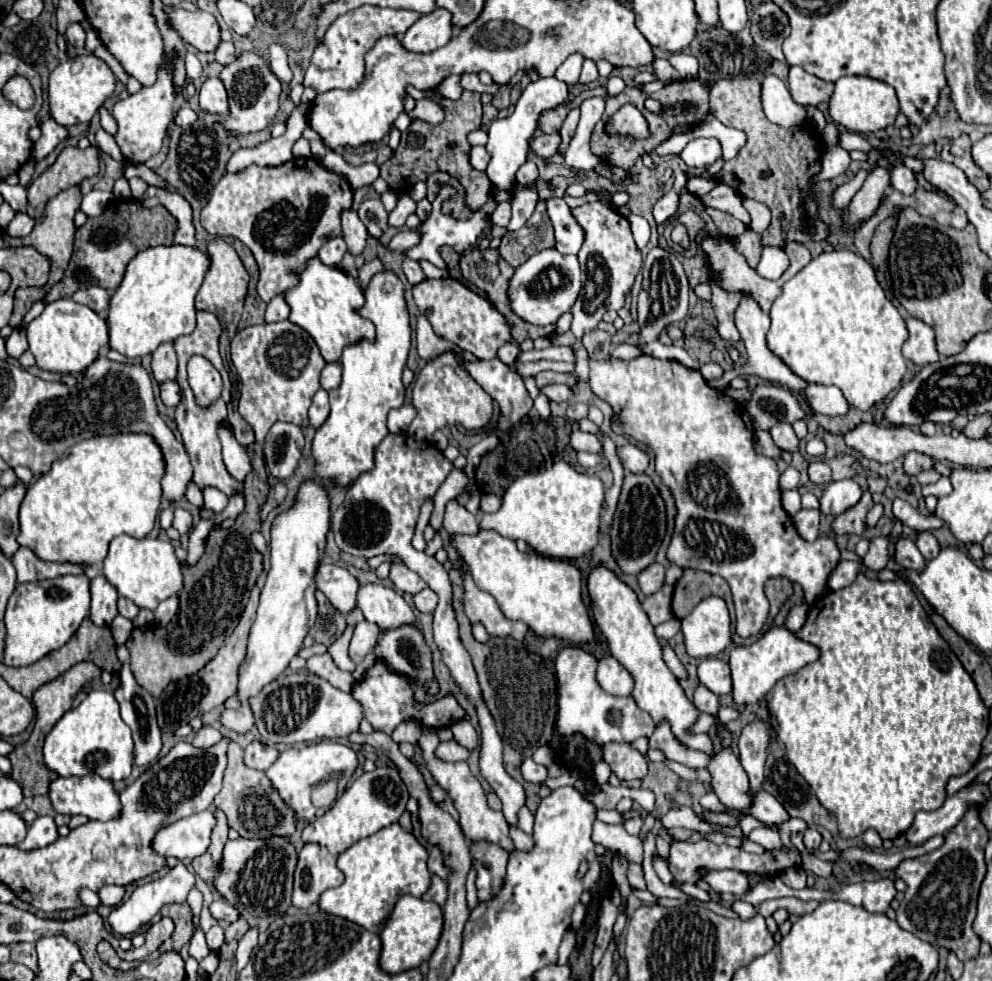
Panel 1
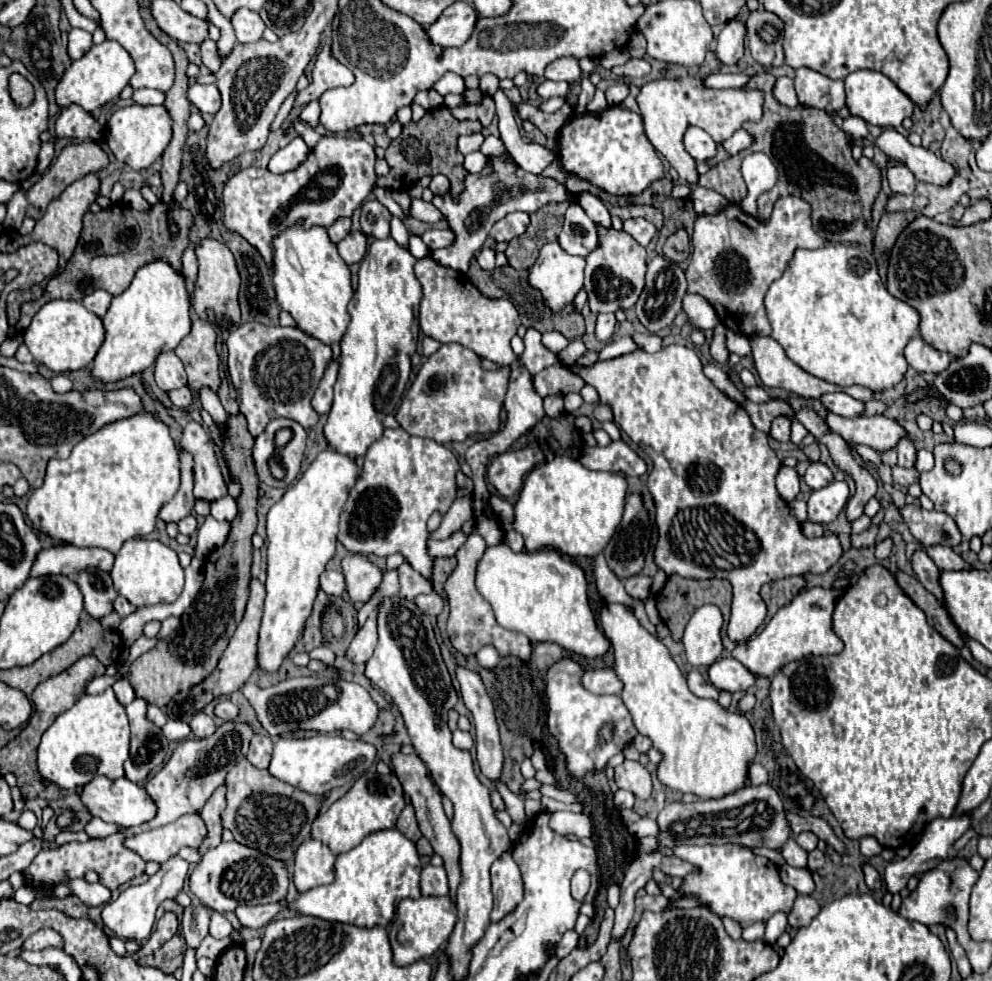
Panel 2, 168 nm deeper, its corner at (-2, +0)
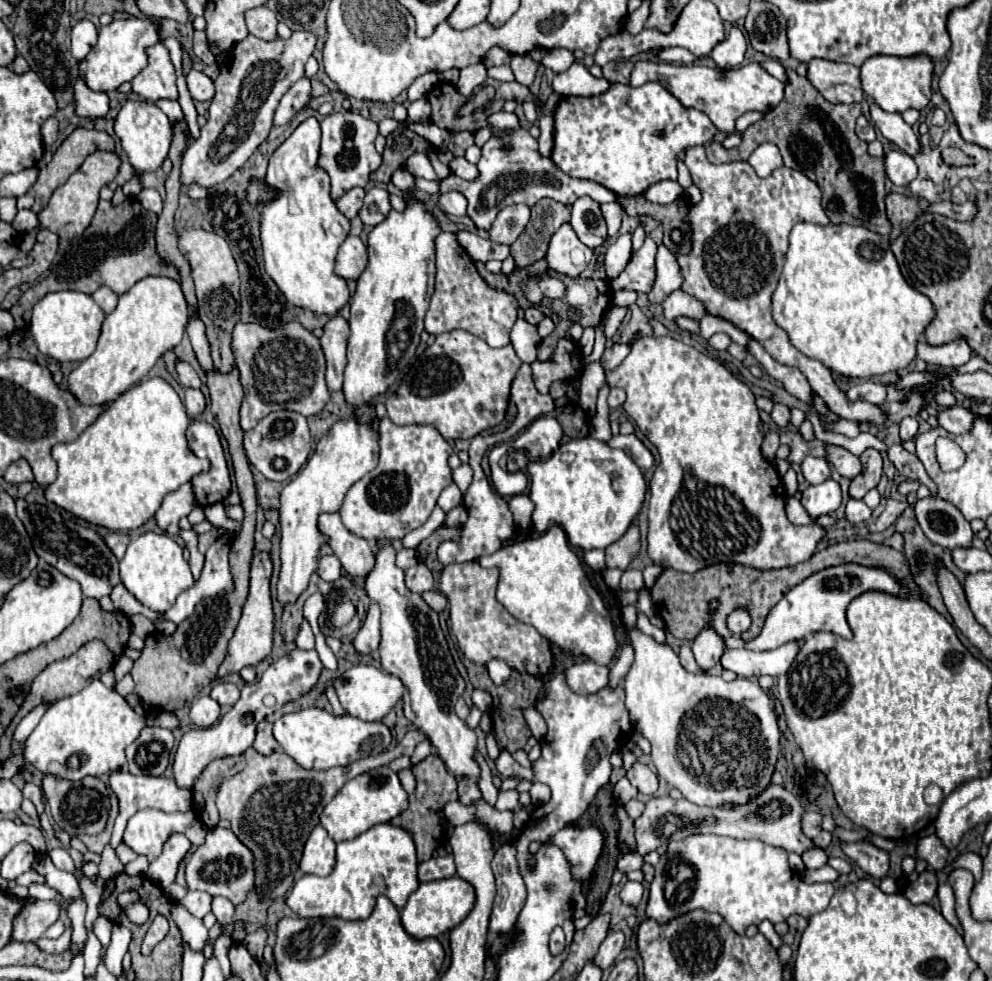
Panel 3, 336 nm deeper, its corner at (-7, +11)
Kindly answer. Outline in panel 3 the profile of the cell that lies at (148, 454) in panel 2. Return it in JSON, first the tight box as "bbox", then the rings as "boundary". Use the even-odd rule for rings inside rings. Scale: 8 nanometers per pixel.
{"bbox":[44,378,208,530],"boundary":[[[162,378],[142,380],[124,392],[118,400],[108,404],[108,408],[90,424],[74,442],[56,444],[52,448],[52,458],[58,464],[58,478],[44,488],[44,498],[62,510],[108,530],[136,530],[154,518],[168,492],[174,492],[184,482],[192,480],[202,470],[208,470],[208,460],[196,458],[186,444],[188,414],[170,384]]]}

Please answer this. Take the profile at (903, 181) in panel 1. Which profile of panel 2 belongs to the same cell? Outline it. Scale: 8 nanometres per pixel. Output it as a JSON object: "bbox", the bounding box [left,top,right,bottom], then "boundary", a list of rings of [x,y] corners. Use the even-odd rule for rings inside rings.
{"bbox":[887,165,915,195],"boundary":[[[895,165],[887,169],[887,181],[893,193],[901,193],[901,195],[913,195],[915,191],[915,175],[905,167],[905,165]]]}

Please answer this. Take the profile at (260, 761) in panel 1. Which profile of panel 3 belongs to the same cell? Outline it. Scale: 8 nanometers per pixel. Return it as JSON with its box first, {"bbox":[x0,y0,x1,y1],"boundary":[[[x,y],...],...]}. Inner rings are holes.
{"bbox":[252,720,278,756],"boundary":[[[262,720],[262,722],[258,724],[258,730],[256,730],[256,740],[254,740],[252,748],[254,748],[256,752],[264,754],[264,756],[272,754],[272,752],[278,748],[278,744],[276,744],[276,740],[274,740],[274,736],[272,736],[272,722]]]}

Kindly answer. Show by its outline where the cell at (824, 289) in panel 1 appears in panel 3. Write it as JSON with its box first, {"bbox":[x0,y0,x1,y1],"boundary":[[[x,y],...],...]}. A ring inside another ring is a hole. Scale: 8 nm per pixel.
{"bbox":[772,222,934,378],"boundary":[[[800,222],[792,228],[790,248],[786,252],[784,270],[772,296],[774,320],[790,336],[790,342],[808,358],[820,360],[832,372],[850,378],[888,374],[908,368],[916,358],[916,342],[934,318],[932,302],[916,292],[900,274],[890,244],[880,234],[864,226],[818,226]]]}

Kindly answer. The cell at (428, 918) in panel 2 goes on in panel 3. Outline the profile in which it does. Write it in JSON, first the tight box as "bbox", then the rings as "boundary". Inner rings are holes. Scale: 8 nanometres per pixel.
{"bbox":[400,876,474,940],"boundary":[[[454,876],[454,878],[446,878],[446,880],[420,884],[420,888],[410,894],[406,906],[400,912],[400,918],[402,918],[404,930],[412,938],[424,940],[424,938],[436,938],[440,934],[452,930],[454,926],[458,926],[468,916],[472,906],[474,906],[474,888],[466,880]]]}

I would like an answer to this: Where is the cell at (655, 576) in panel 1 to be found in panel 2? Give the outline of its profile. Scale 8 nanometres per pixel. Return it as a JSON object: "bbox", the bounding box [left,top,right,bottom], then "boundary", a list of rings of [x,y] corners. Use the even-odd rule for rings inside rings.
{"bbox":[623,575,651,599],"boundary":[[[633,575],[629,579],[623,581],[627,595],[635,597],[635,599],[647,599],[649,591],[651,591],[651,577],[645,575]]]}

